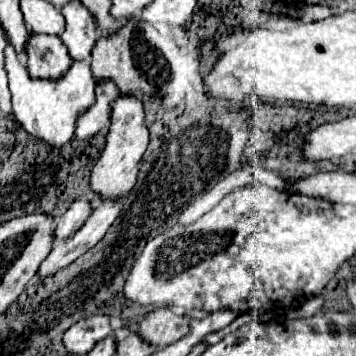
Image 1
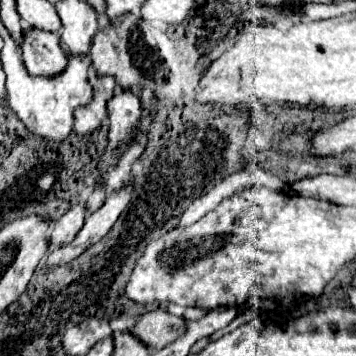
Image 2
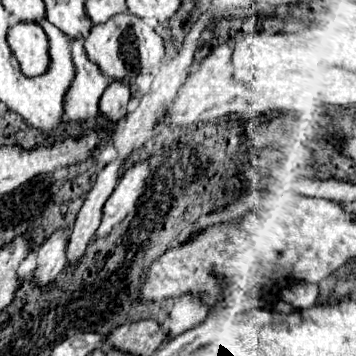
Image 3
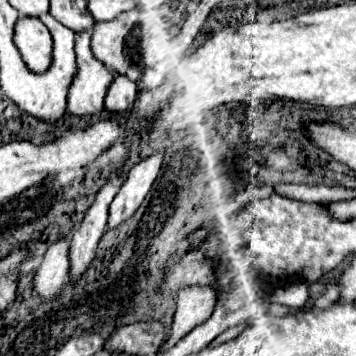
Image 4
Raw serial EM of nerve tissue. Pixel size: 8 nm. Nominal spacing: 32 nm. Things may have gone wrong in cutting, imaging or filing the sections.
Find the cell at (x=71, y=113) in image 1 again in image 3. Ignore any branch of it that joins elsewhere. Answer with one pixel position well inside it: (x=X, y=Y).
(x=39, y=102)

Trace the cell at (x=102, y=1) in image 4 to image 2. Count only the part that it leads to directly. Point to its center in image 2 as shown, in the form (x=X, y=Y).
(x=127, y=0)

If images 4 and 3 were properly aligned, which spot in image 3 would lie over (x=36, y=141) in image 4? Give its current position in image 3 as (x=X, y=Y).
(x=30, y=142)

